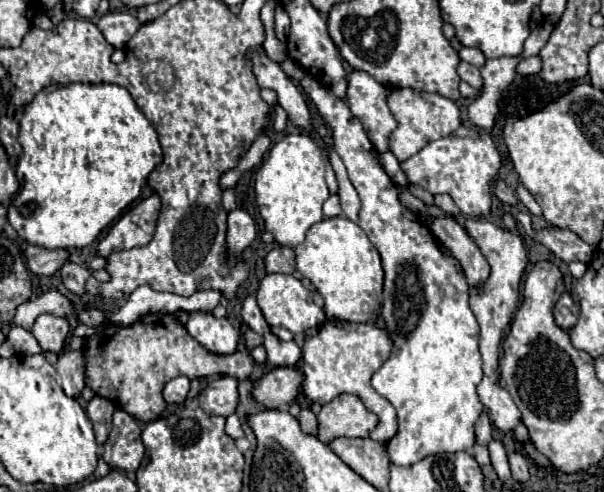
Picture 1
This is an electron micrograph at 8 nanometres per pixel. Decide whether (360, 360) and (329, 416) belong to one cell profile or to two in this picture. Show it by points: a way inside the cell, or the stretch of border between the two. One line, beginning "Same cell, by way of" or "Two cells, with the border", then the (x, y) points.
Two cells, with the border (322, 405), (329, 403), (338, 395), (343, 395), (344, 393), (358, 395), (362, 399), (362, 403), (378, 418), (378, 424), (369, 436)

